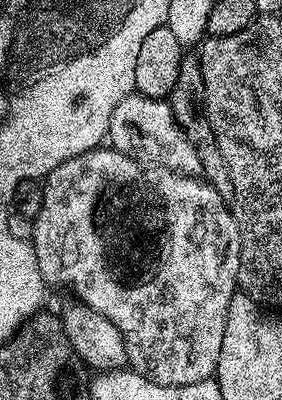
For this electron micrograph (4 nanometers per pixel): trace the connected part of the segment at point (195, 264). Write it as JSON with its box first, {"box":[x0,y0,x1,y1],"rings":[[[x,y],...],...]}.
{"box":[33,146,241,384],"rings":[[[100,146],[92,152],[77,154],[77,158],[69,158],[69,162],[61,162],[61,166],[57,166],[45,177],[42,189],[41,210],[33,218],[33,243],[43,281],[49,286],[55,287],[56,284],[59,288],[72,288],[82,303],[97,310],[97,314],[105,314],[105,318],[109,318],[109,322],[113,322],[113,326],[121,330],[123,341],[127,343],[127,358],[134,371],[148,376],[158,384],[196,384],[212,379],[217,358],[221,354],[221,338],[225,338],[225,318],[229,314],[229,302],[235,296],[239,283],[241,238],[228,201],[223,200],[221,194],[217,194],[217,190],[213,190],[213,186],[199,176],[186,176],[168,168],[140,164],[135,157],[126,156],[110,146]]]}

